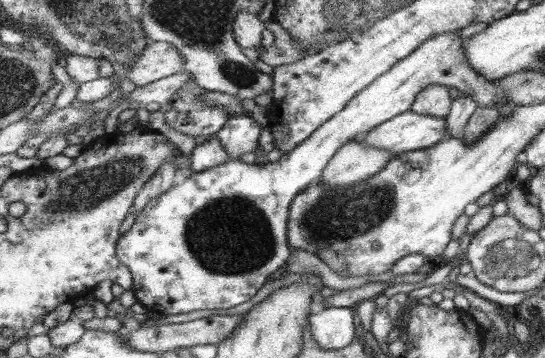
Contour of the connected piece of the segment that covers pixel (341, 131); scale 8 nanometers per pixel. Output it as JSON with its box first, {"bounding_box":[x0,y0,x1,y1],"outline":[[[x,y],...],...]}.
{"bounding_box":[116,31,515,315],"outline":[[[449,31],[444,35],[435,35],[428,42],[421,43],[411,55],[397,62],[387,74],[381,75],[372,85],[361,90],[339,114],[335,114],[328,122],[305,139],[296,149],[282,155],[273,156],[266,164],[247,164],[237,158],[227,163],[212,167],[210,170],[193,172],[190,177],[179,185],[161,193],[157,198],[149,200],[136,217],[131,229],[122,236],[116,247],[116,255],[129,267],[134,280],[132,290],[137,302],[143,304],[150,312],[161,315],[179,315],[199,309],[229,309],[249,301],[263,285],[269,275],[275,274],[287,259],[287,218],[291,201],[315,183],[320,183],[321,174],[327,169],[339,149],[359,134],[381,126],[381,123],[396,118],[412,107],[417,94],[431,84],[456,87],[461,92],[471,94],[479,106],[497,106],[501,110],[500,118],[509,116],[515,105],[501,103],[497,95],[497,86],[481,76],[465,56],[463,37],[459,31]]]}

